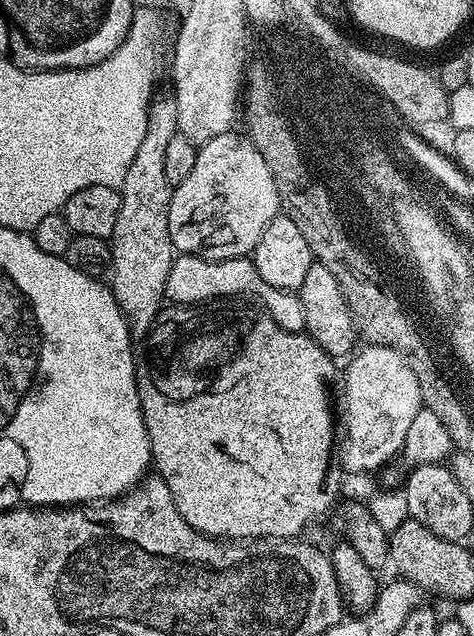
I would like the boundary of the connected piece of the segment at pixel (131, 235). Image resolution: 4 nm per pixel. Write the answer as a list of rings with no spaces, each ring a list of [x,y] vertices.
[[[173,92],[161,93],[151,100],[144,139],[140,139],[140,148],[136,151],[136,159],[132,159],[132,167],[128,167],[128,175],[124,175],[120,215],[116,219],[114,235],[109,238],[110,264],[114,273],[112,292],[126,316],[131,334],[138,339],[145,338],[150,332],[158,308],[164,305],[168,271],[172,271],[176,256],[168,231],[172,186],[168,183],[168,175],[164,175],[168,142],[178,133],[176,99]]]

